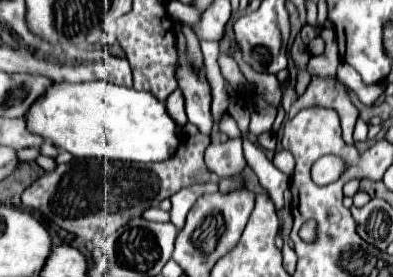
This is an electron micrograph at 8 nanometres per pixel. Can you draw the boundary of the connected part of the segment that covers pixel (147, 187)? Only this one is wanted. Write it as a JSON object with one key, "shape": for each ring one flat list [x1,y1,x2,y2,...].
{"shape":[[181,133,181,147,177,147,177,155,165,163,109,163,103,159,73,159,65,165,57,165,53,171,47,171,33,181,21,193,21,203,33,211,39,211,61,229,85,241,95,241,99,233,111,235,129,219,139,217,149,207,159,207,163,199,175,195,183,187,207,181,217,183,219,177,211,173,203,161,203,151,209,141,209,135]]}

